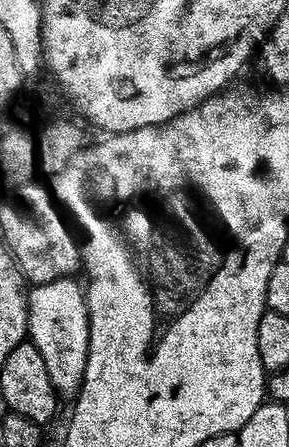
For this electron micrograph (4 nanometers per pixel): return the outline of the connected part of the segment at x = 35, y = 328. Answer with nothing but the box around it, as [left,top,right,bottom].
[27,278,89,401]

